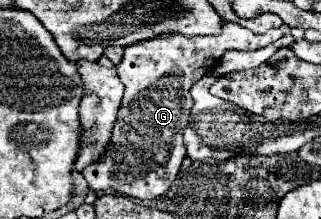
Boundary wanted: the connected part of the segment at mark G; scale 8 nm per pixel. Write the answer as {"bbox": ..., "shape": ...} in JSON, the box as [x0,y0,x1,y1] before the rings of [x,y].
{"bbox":[83,20,281,200],"shape":[[[221,20],[221,34],[217,36],[189,38],[183,34],[161,34],[125,46],[123,60],[117,64],[117,76],[125,84],[123,104],[117,114],[117,126],[113,128],[109,154],[83,174],[89,188],[97,192],[117,192],[139,200],[153,200],[165,194],[173,186],[185,158],[183,130],[193,106],[189,88],[217,64],[223,52],[259,50],[281,36],[281,30],[253,34],[237,22]]]}

